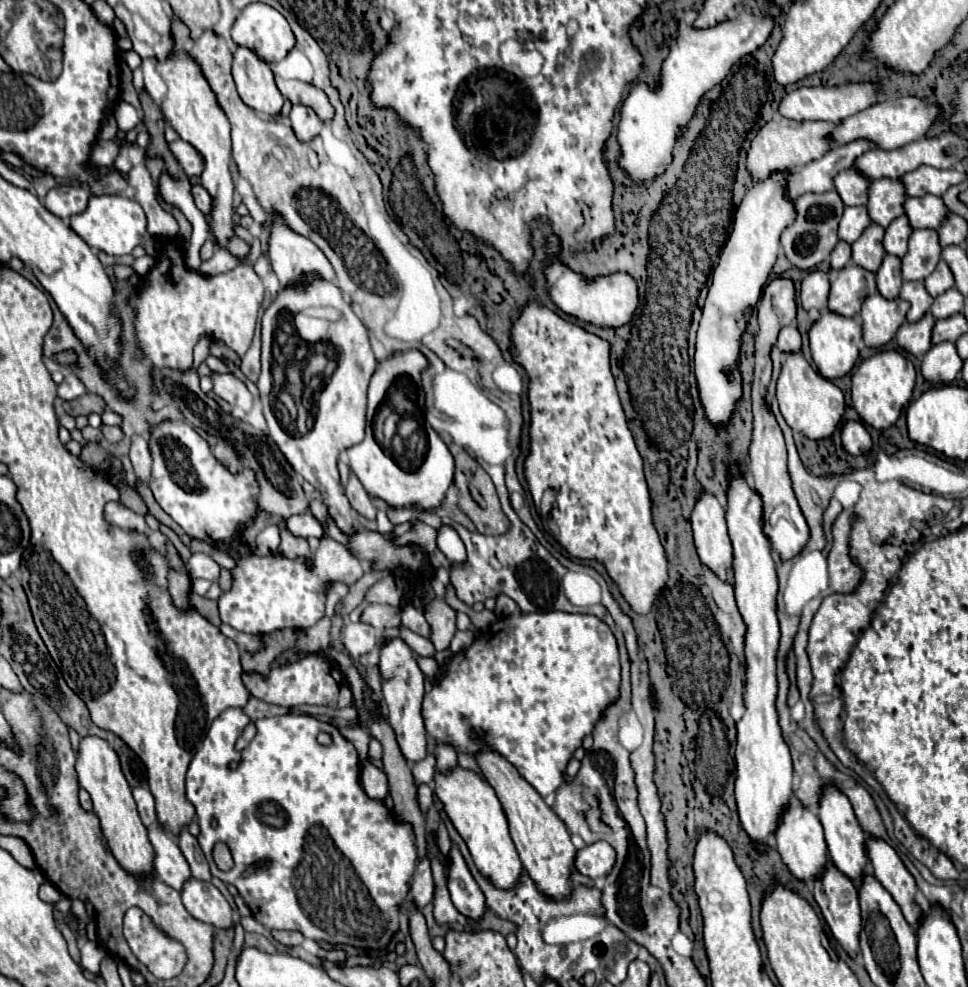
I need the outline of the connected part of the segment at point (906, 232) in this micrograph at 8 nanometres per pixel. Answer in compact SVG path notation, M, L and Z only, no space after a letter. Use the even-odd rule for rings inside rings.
M901 215L899 219L895 219L887 229L885 229L885 237L883 237L883 247L885 253L889 255L897 255L903 257L907 253L907 239L911 235L911 227L905 215Z

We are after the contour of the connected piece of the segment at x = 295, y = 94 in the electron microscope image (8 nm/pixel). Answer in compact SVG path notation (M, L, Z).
M275 75L275 81L277 81L277 87L279 91L291 99L293 105L301 103L301 105L309 105L317 111L317 115L325 121L325 123L331 123L333 121L333 115L335 115L335 109L333 105L329 103L329 97L317 89L315 85L309 85L309 83L303 83L303 81L285 81L281 79L279 75Z

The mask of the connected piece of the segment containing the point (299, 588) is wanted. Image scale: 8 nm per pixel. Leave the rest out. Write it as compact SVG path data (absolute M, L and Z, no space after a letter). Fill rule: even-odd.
M323 537L319 549L311 553L311 567L305 563L305 559L301 559L301 563L297 563L295 559L285 559L281 553L269 555L269 557L259 557L259 555L251 553L247 557L237 559L237 567L231 573L233 573L233 587L231 587L231 591L221 593L221 597L219 597L221 621L231 625L237 631L259 635L259 633L281 631L287 627L309 629L325 615L327 589L339 581L345 585L355 583L363 575L363 569L361 569L359 559L347 547L343 547L341 543L337 543L329 537Z

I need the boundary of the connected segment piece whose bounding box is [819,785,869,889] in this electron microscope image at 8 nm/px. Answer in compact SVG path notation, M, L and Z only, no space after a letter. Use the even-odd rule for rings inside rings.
M833 785L825 787L825 795L823 795L821 807L819 807L819 821L825 829L825 841L827 841L827 847L829 847L831 863L843 875L847 875L855 883L855 887L859 889L859 883L863 883L863 875L867 875L867 865L869 865L867 845L865 845L867 837L857 823L857 817L853 813L853 807L851 807L849 799L841 791L837 791Z

